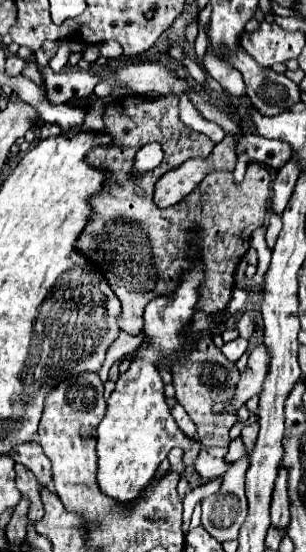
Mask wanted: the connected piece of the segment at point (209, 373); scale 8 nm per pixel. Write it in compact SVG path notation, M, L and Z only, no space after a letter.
M201 337L193 351L187 353L187 357L177 357L171 363L173 371L173 385L175 385L175 397L185 407L189 417L197 425L197 435L203 447L227 447L229 445L229 431L237 423L237 413L225 411L215 413L213 405L229 405L235 397L237 383L241 377L241 371L233 361L229 361L221 349L213 345L207 337Z

